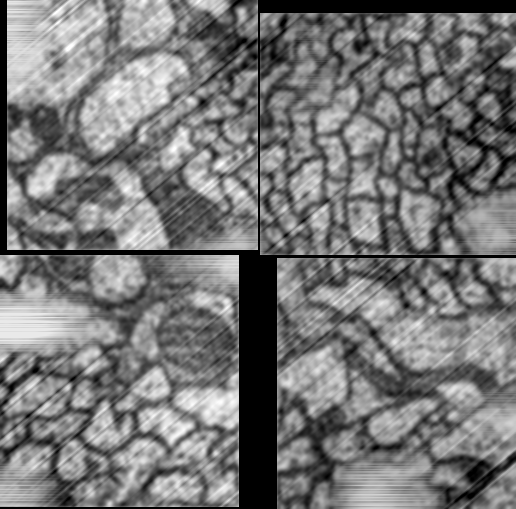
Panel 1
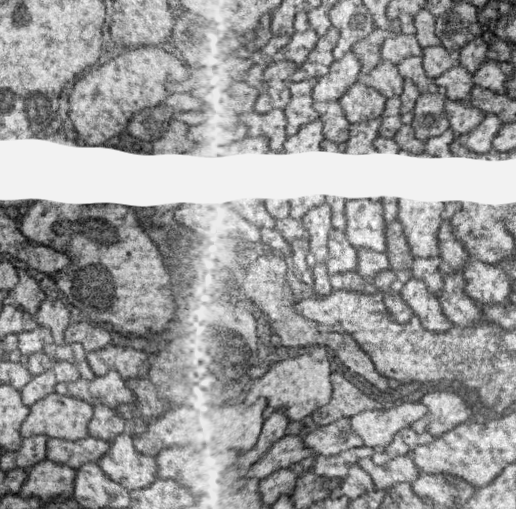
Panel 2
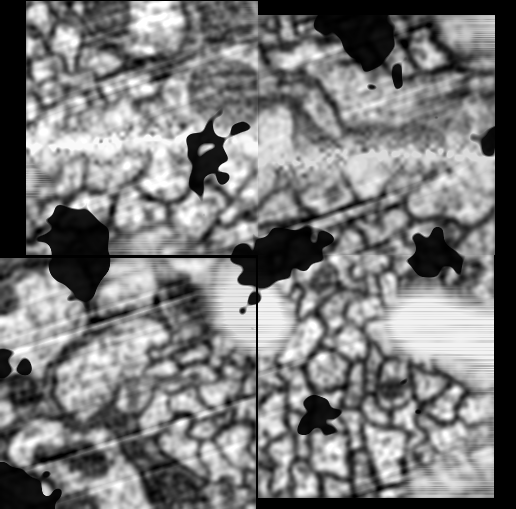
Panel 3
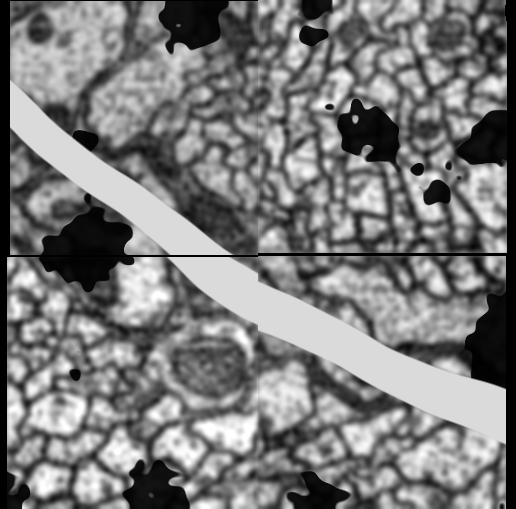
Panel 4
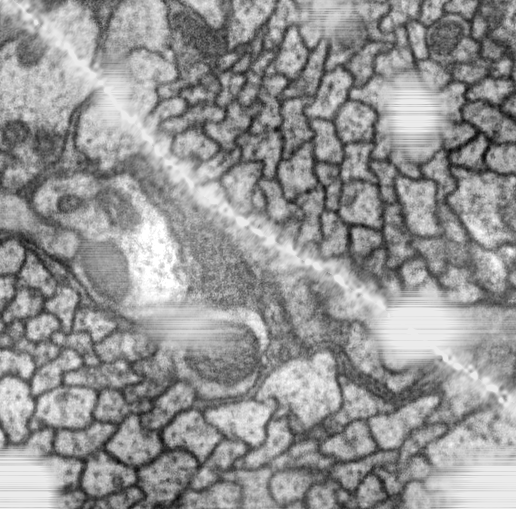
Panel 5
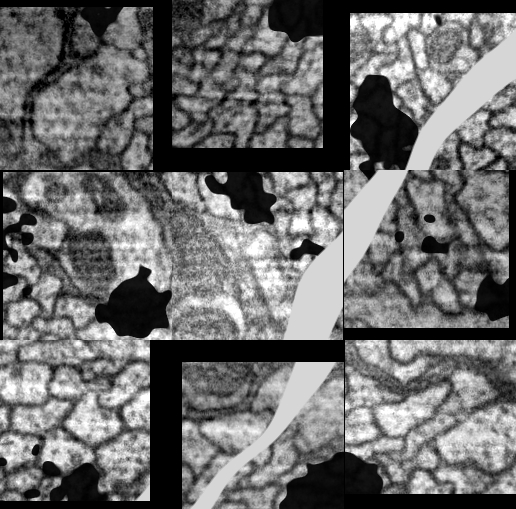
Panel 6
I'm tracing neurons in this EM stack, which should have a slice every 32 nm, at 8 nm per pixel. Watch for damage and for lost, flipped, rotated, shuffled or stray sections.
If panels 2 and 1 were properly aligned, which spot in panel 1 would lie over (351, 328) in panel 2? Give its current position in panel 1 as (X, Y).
(368, 317)

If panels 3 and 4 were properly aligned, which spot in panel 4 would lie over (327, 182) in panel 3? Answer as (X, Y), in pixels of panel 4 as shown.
(319, 439)

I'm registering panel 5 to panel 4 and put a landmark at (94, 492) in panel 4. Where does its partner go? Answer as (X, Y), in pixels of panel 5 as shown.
(104, 483)

